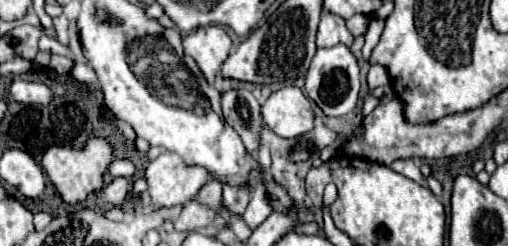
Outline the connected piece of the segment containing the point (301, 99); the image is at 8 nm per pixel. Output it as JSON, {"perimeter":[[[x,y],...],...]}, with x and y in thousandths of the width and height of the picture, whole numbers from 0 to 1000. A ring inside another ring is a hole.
{"perimeter":[[[587,354],[539,370],[516,427],[520,500],[551,557],[579,565],[618,524],[614,411]]]}

